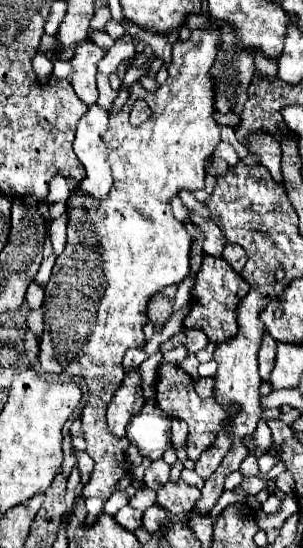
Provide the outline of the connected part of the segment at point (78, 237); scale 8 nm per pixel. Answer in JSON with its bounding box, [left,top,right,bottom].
[39,31,221,527]

